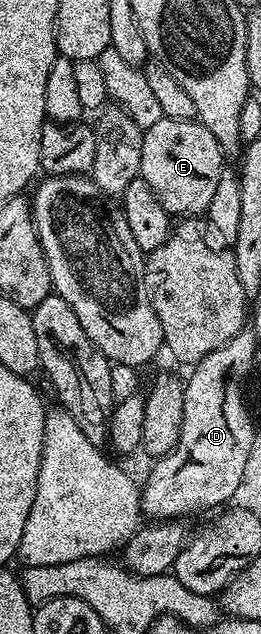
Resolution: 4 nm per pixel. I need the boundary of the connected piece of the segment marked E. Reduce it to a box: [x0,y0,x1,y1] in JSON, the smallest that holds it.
[140,117,224,216]

